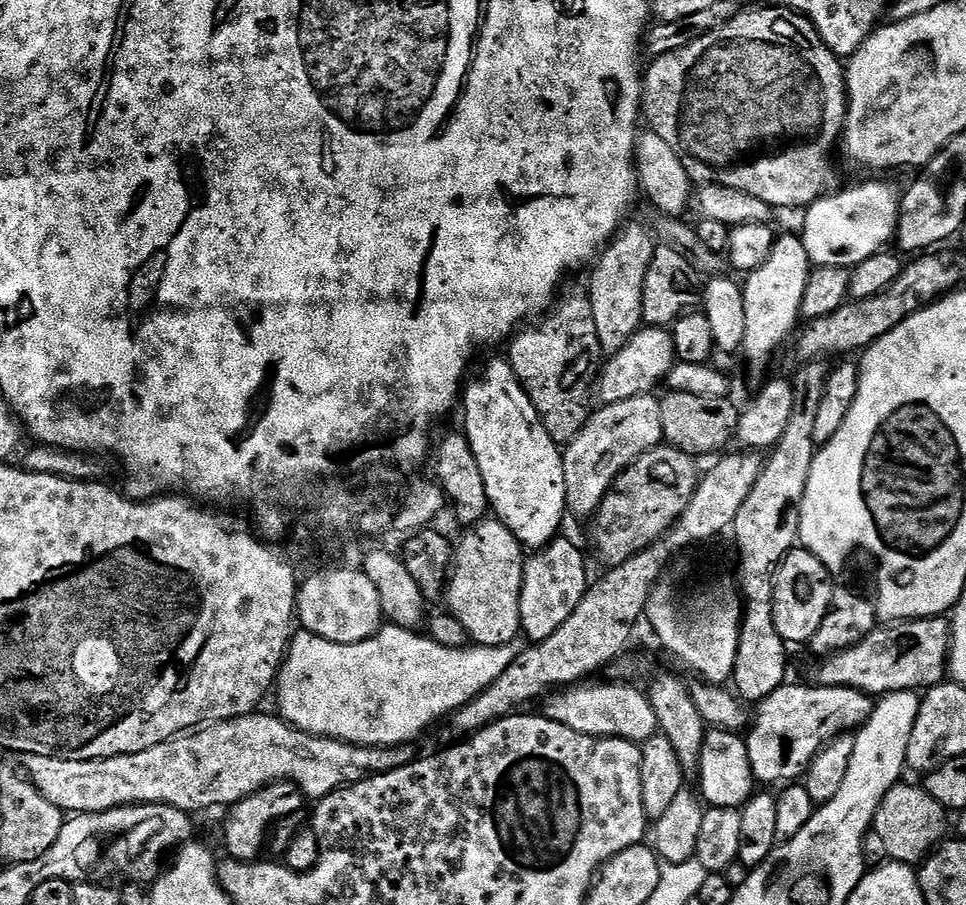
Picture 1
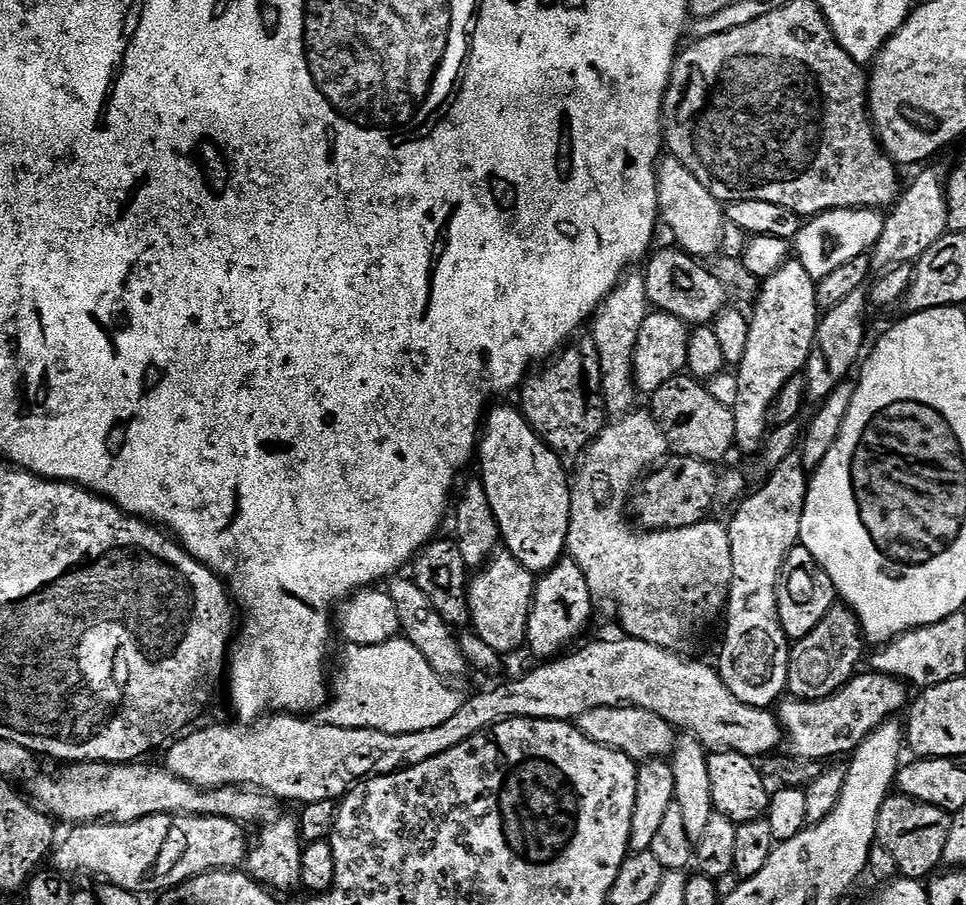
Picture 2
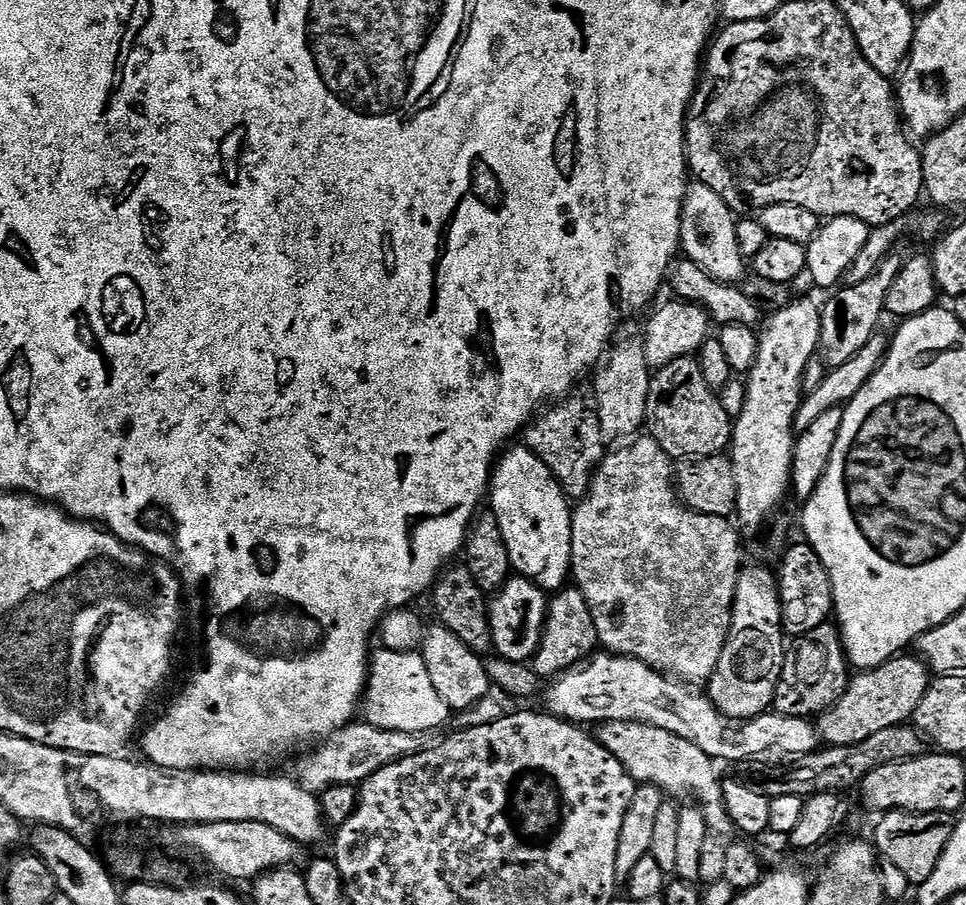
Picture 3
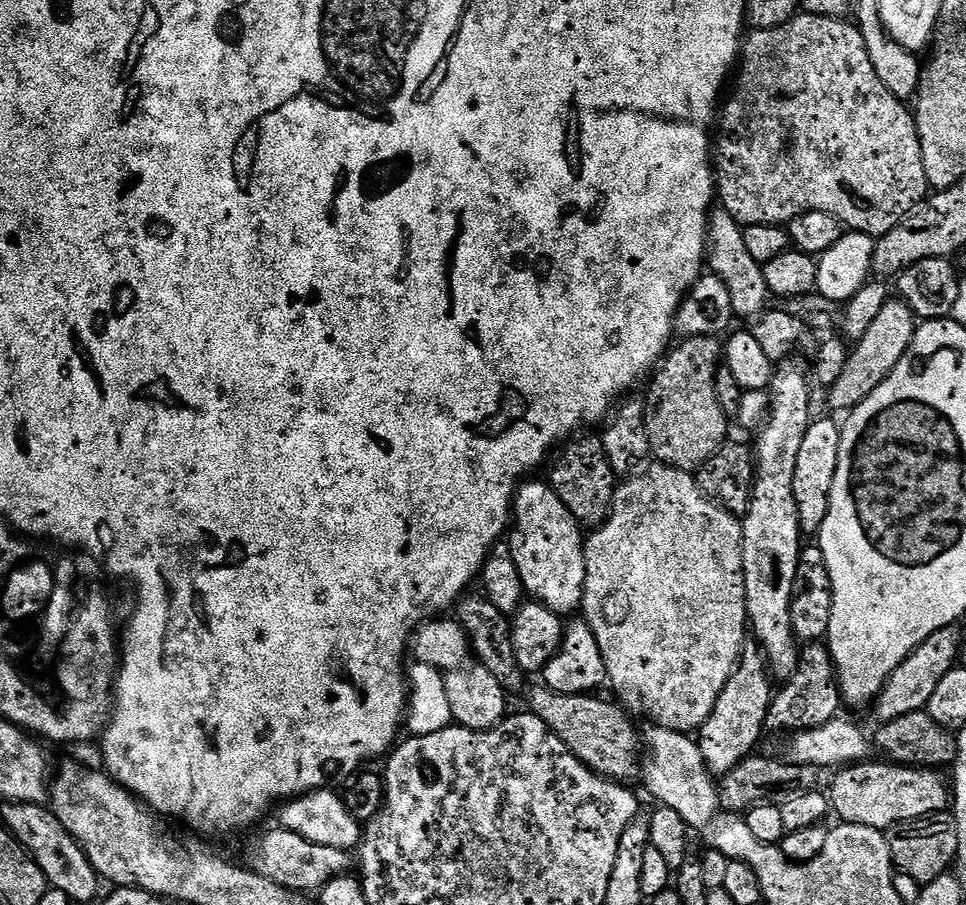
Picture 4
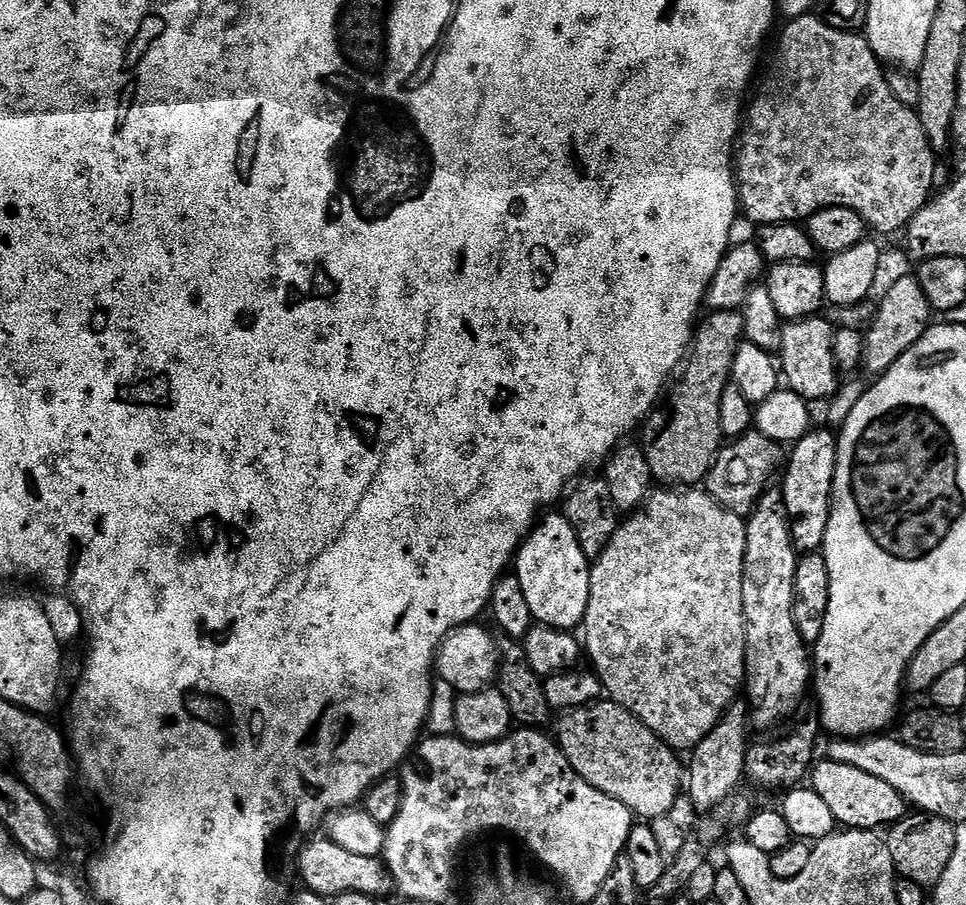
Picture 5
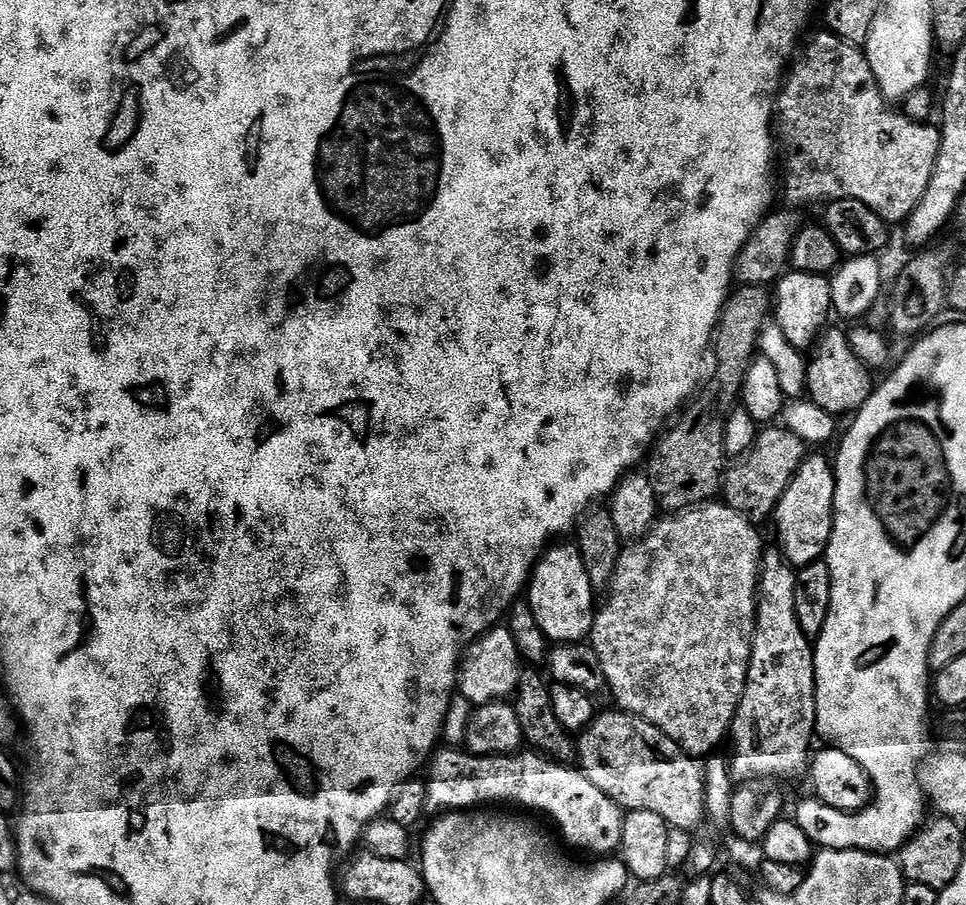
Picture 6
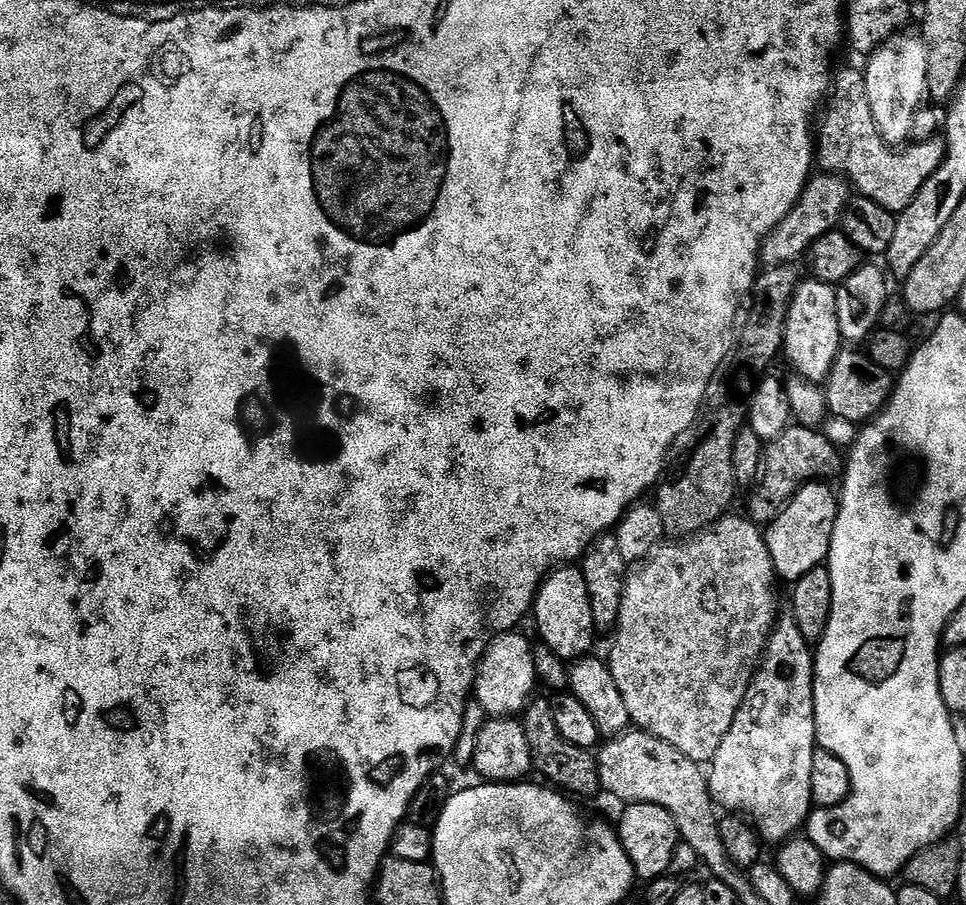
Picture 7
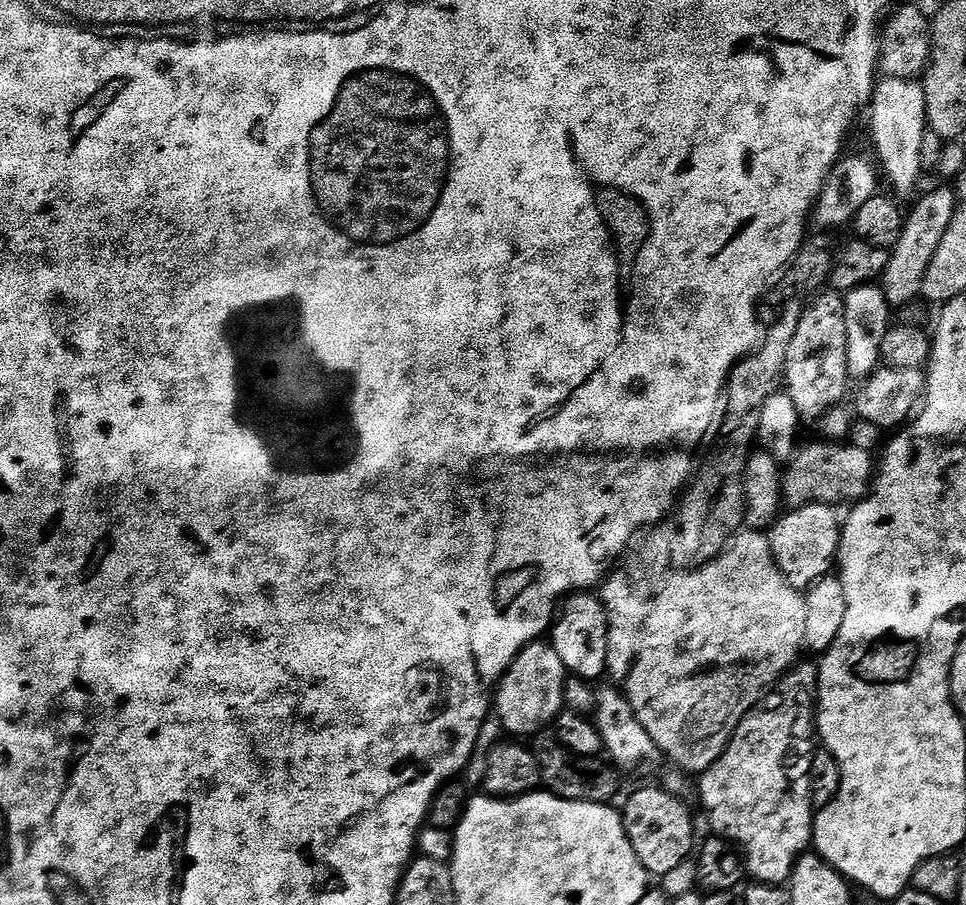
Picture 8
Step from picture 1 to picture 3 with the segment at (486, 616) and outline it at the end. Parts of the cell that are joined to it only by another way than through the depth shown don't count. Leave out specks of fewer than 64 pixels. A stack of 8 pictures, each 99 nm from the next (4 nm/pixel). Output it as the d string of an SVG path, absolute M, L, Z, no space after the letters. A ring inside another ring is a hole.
M513 575L499 592L491 597L488 617L492 630L492 646L497 657L525 663L536 655L544 637L549 597L543 588L522 575Z

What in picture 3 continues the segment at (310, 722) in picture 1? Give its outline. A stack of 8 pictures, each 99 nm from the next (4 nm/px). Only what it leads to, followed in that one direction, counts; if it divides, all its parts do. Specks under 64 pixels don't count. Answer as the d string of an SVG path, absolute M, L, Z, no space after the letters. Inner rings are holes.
M380 650L370 660L368 683L362 697L362 716L367 723L382 730L432 734L435 728L440 728L447 722L448 716L450 720L450 710L446 702L438 698L434 682L430 682L423 655L415 651Z

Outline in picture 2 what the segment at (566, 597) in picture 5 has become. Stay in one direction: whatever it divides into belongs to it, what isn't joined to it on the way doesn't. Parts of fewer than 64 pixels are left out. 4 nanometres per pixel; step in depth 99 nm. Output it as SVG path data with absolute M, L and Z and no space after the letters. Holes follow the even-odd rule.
M519 407L495 408L487 413L478 440L478 476L490 498L503 547L533 574L543 574L560 561L568 546L570 476L560 465L561 457L528 425Z

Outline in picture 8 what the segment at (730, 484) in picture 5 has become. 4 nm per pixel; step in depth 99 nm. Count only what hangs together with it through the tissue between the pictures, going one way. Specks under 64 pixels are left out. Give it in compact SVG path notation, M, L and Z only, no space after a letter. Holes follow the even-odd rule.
M816 438L813 444L801 443L782 472L780 494L785 509L807 504L841 506L847 500L859 502L867 497L878 467L873 453L858 450L851 442L829 442Z

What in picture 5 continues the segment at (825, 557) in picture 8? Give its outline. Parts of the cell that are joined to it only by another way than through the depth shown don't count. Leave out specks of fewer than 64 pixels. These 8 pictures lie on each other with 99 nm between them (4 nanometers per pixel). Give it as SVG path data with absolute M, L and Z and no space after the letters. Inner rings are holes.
M816 426L801 440L791 445L790 455L782 472L782 480L784 476L782 491L792 545L797 553L820 552L824 547L826 530L832 513L832 483L836 477L837 439L835 431L827 432L826 429Z

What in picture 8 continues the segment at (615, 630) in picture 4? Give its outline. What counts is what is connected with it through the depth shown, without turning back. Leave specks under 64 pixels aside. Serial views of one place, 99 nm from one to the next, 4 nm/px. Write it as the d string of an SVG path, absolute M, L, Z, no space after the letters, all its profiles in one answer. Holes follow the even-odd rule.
M741 530L728 541L723 554L714 558L701 568L691 570L673 571L673 576L660 588L660 593L652 600L652 609L648 617L642 620L642 635L640 637L639 651L636 653L636 661L630 670L626 681L626 695L629 702L634 706L634 714L642 726L646 726L646 734L654 738L657 749L664 752L679 766L685 773L693 772L699 774L705 772L710 765L724 752L724 748L732 740L736 728L746 718L751 708L755 708L764 696L779 681L785 672L789 671L801 659L800 651L805 651L806 645L804 635L806 634L806 606L807 599L794 587L778 570L776 560L772 557L772 541L763 531Z

